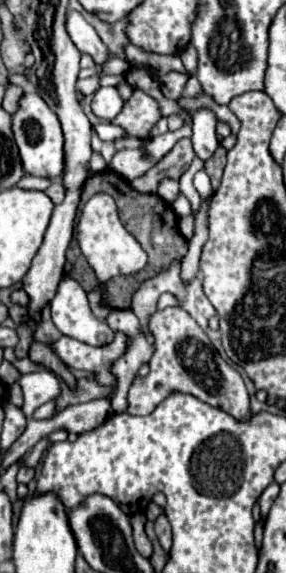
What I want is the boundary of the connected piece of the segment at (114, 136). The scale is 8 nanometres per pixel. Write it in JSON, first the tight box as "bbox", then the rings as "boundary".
{"bbox":[95,124,127,140],"boundary":[[[113,124],[105,126],[103,130],[101,130],[101,126],[97,126],[95,130],[97,130],[97,134],[99,134],[101,140],[119,140],[119,138],[127,138],[127,134],[125,134],[121,128],[113,126]]]}

